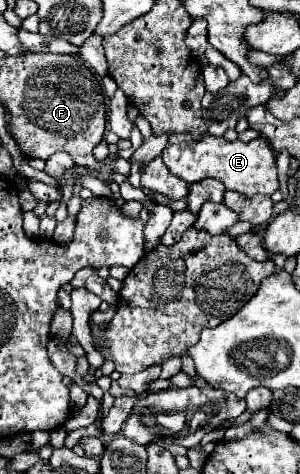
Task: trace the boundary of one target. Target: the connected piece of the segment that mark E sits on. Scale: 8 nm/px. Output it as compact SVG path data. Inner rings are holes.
M171 134L165 150L161 152L163 162L175 174L177 178L193 184L199 182L197 178L217 178L225 184L227 190L235 190L245 194L247 198L255 194L271 196L277 188L277 164L275 164L275 152L269 146L265 138L257 138L251 142L229 142L225 138L217 136L205 136L199 140L193 140L191 134Z

